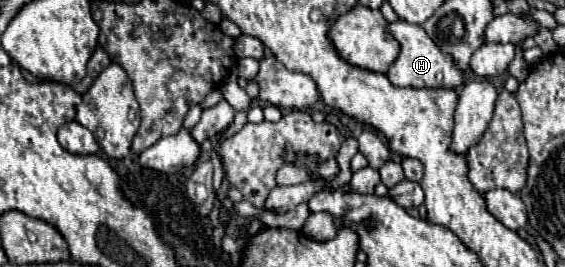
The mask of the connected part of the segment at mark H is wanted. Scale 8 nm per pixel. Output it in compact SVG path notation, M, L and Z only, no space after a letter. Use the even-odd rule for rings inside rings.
M404 20L390 22L386 32L394 36L400 44L400 54L390 64L386 76L394 86L436 86L436 88L458 88L462 84L462 72L454 66L454 62L440 52L440 48L428 38L426 30L418 24L410 24Z

